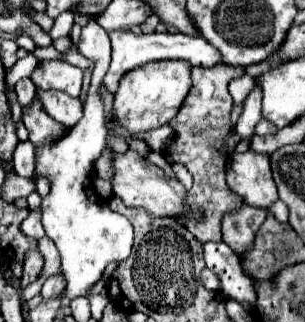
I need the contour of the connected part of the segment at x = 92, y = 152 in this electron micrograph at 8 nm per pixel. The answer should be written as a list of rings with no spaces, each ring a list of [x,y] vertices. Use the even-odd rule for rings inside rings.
[[[90,16],[88,24],[82,28],[78,52],[96,64],[84,104],[84,118],[58,140],[50,142],[48,146],[36,148],[36,168],[32,176],[32,180],[48,178],[50,182],[50,194],[44,198],[42,208],[42,226],[46,230],[46,236],[54,240],[62,256],[62,274],[68,282],[62,306],[66,306],[66,302],[76,296],[88,296],[88,292],[102,278],[102,272],[110,262],[120,262],[130,256],[134,240],[130,222],[122,214],[112,212],[106,200],[98,198],[98,192],[92,184],[94,162],[106,148],[108,130],[104,122],[100,84],[110,66],[110,38],[106,30],[96,22],[96,16]]]

